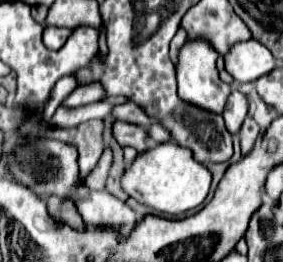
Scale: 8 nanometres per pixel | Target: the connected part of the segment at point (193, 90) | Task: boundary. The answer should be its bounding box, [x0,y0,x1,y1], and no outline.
[177,41,231,105]

